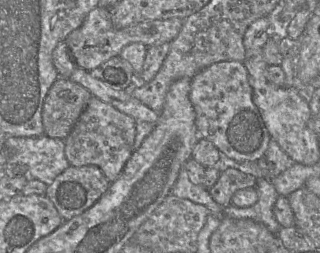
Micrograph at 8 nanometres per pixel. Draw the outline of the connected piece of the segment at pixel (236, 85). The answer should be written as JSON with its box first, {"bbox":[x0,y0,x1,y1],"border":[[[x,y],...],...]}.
{"bbox":[189,61,272,161],"border":[[[221,61],[199,72],[191,81],[189,98],[195,111],[199,138],[211,141],[220,152],[236,161],[256,161],[264,157],[272,138],[258,107],[254,104],[253,90],[243,62]]]}

